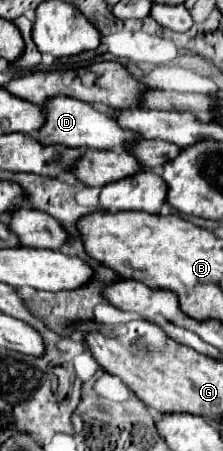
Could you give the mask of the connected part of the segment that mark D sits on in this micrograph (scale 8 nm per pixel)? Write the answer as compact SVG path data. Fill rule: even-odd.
M70 97L46 99L46 103L42 105L42 115L44 115L44 123L38 129L38 133L34 133L36 141L40 141L42 145L58 143L58 145L76 147L76 149L114 149L114 147L122 149L124 143L130 143L138 137L136 133L120 129L106 111L94 109L88 103L82 103L82 101L70 99Z

